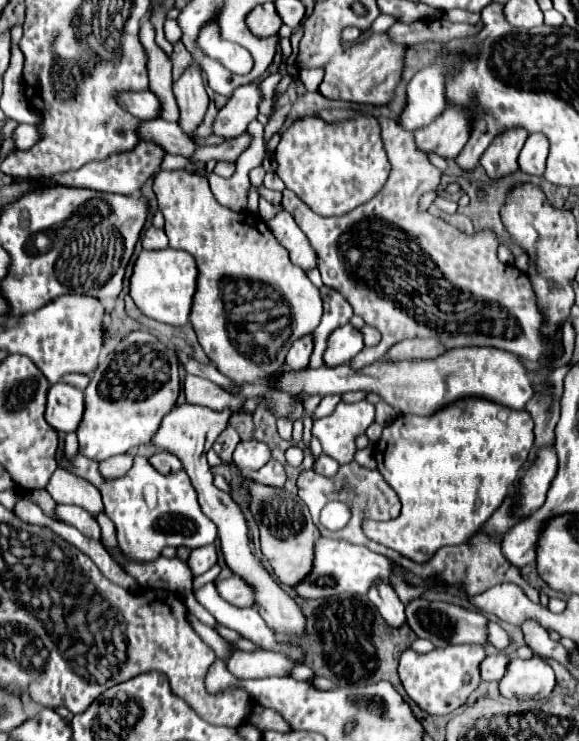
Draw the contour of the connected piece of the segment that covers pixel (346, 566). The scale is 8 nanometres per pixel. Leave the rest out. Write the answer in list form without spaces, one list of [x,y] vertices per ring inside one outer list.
[[[321,537],[315,543],[315,557],[313,557],[313,567],[309,575],[303,577],[297,585],[293,585],[293,589],[303,599],[319,599],[319,597],[337,595],[343,591],[367,593],[371,583],[375,583],[377,577],[389,579],[389,567],[391,567],[391,561],[387,557],[373,553],[367,547],[353,545],[349,541],[335,541],[335,539]]]

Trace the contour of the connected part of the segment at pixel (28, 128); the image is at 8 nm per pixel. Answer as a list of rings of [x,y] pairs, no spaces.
[[[19,125],[13,133],[13,141],[19,149],[33,147],[33,143],[39,141],[39,131],[35,129],[35,125]]]

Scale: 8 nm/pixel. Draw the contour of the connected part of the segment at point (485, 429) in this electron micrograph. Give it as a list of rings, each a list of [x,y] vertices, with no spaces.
[[[463,399],[463,403],[451,403],[443,411],[423,419],[417,415],[397,417],[383,429],[383,435],[373,453],[379,463],[379,473],[397,491],[403,509],[401,515],[387,523],[365,521],[365,535],[381,545],[387,545],[415,563],[427,563],[437,549],[445,545],[461,545],[471,539],[485,525],[485,521],[499,509],[503,499],[515,487],[521,475],[521,467],[533,447],[533,423],[525,411],[487,403],[487,399]]]

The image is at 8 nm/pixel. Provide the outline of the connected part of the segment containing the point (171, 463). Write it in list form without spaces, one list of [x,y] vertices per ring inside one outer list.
[[[161,451],[161,453],[155,453],[149,463],[161,473],[161,475],[169,475],[169,473],[175,473],[179,471],[183,465],[179,463],[179,457],[169,453],[169,451]]]

